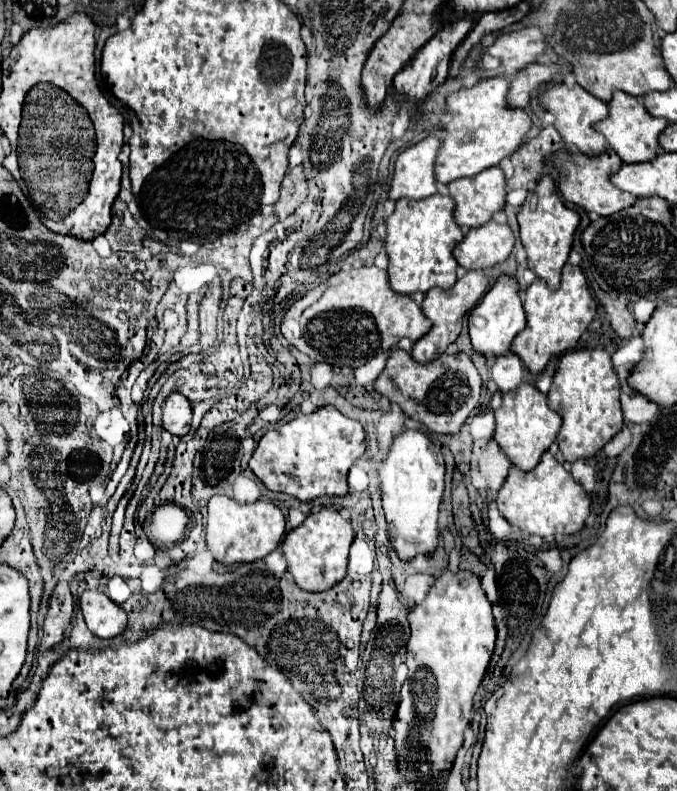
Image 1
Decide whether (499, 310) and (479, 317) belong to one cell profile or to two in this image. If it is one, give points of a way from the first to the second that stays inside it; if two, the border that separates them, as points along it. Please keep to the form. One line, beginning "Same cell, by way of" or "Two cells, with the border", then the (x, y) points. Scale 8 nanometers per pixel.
Same cell, by way of (476, 312), (476, 319)

